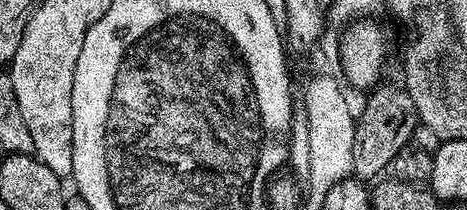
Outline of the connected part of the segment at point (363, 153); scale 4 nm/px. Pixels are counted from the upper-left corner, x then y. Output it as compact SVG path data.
M383 85L374 88L368 94L366 107L363 108L363 113L356 117L354 127L352 176L366 183L380 178L388 170L391 159L395 159L396 153L413 141L413 133L419 124L415 103L404 88L397 86L396 89L393 85Z

